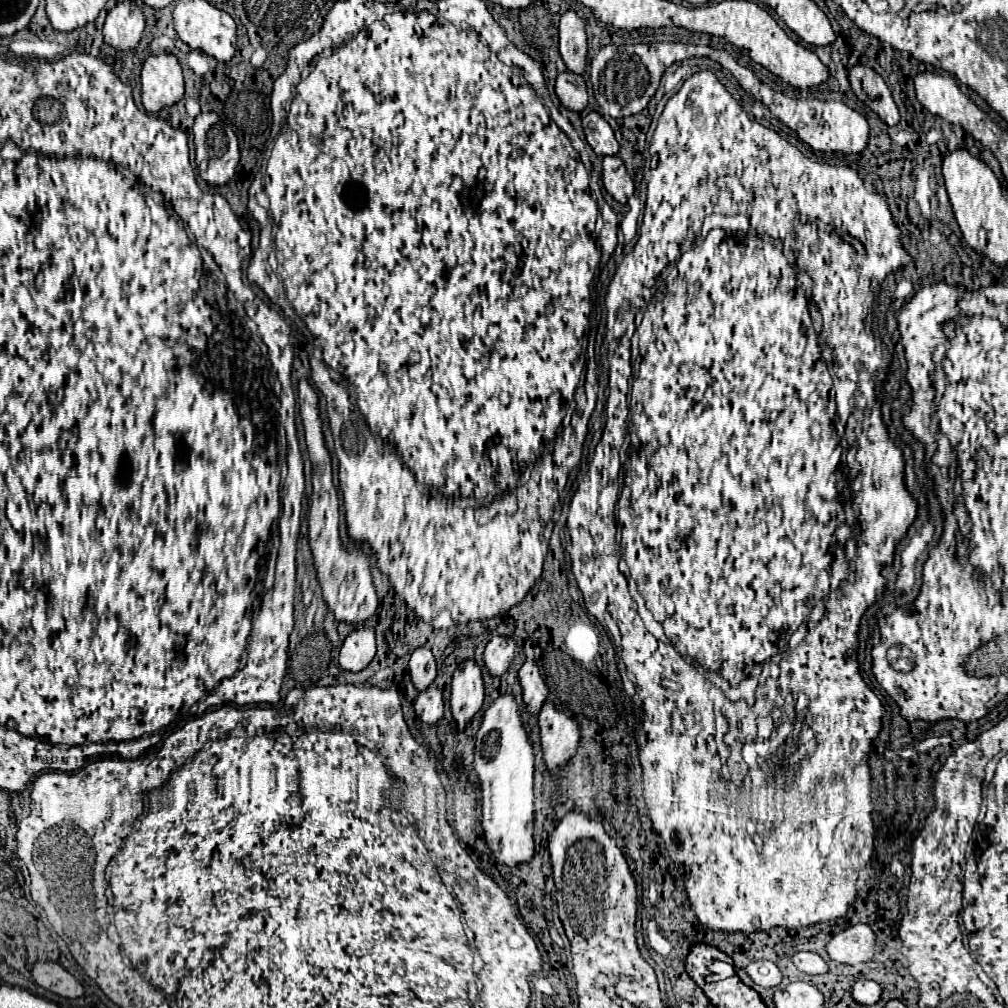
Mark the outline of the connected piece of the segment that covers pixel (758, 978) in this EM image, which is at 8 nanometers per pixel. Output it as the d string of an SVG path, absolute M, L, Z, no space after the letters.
M754 961L746 967L746 973L752 977L754 983L766 989L774 989L782 981L782 971L772 961Z

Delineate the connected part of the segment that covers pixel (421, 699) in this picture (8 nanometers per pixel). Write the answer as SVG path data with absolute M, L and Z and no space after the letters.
M430 685L426 691L422 691L414 703L414 709L422 723L436 723L444 713L444 701L440 689L436 685Z

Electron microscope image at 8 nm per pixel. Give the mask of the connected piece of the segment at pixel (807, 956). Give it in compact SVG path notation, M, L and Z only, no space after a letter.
M800 951L792 957L794 965L808 973L808 975L822 975L822 973L828 973L828 963L818 955L818 953L808 953L808 951Z

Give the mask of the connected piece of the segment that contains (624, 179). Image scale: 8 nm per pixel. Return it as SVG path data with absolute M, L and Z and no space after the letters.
M612 155L612 157L604 157L604 171L602 171L602 183L604 189L620 203L626 203L632 193L634 193L634 183L628 177L624 163L620 157Z

